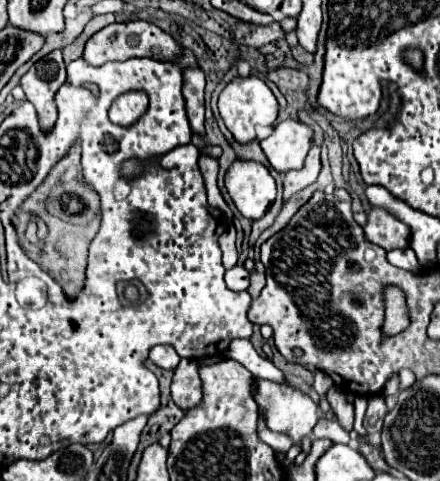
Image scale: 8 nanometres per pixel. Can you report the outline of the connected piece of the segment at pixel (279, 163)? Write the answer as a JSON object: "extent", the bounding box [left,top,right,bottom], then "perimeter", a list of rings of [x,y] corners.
{"extent":[262,121,314,173],"perimeter":[[[282,121],[274,127],[272,135],[262,141],[264,155],[268,157],[270,165],[286,173],[290,169],[300,169],[304,159],[312,147],[314,131],[302,121]]]}

